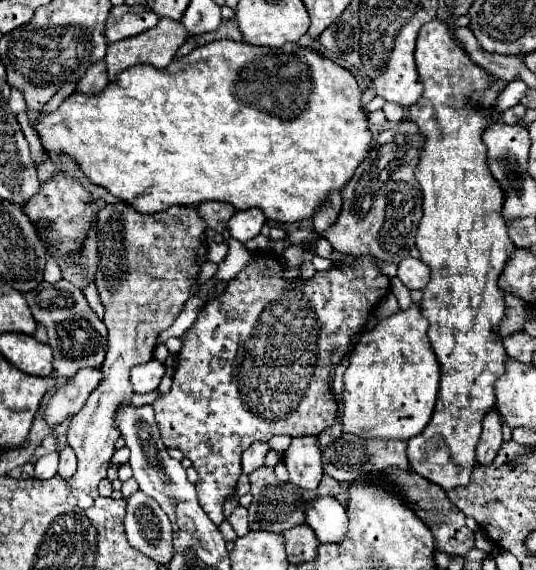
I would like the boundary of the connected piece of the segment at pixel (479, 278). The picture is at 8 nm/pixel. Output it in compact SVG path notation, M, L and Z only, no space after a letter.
M430 20L420 28L416 42L416 66L424 84L424 94L414 106L408 108L406 120L418 122L422 134L426 136L424 150L420 152L420 164L414 172L424 200L424 216L418 226L416 246L422 254L420 258L432 270L432 278L424 288L420 310L430 322L428 338L440 362L442 378L434 414L428 426L406 442L406 454L410 468L416 474L442 486L444 490L452 490L470 482L472 468L476 466L474 450L482 430L480 422L494 406L494 382L504 372L506 352L502 350L502 338L496 334L496 326L504 318L504 294L498 288L498 276L502 274L504 264L516 246L508 236L504 218L500 216L502 190L496 186L486 166L486 146L482 142L482 132L488 124L492 124L492 110L472 110L468 106L468 96L474 90L484 90L492 82L492 74L476 66L468 54L464 54L464 50L452 42L452 32L440 20Z

